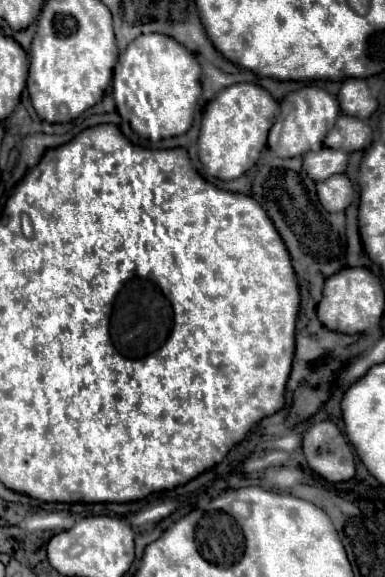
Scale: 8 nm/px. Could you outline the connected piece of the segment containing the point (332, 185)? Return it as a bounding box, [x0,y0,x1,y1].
[317,175,353,213]

